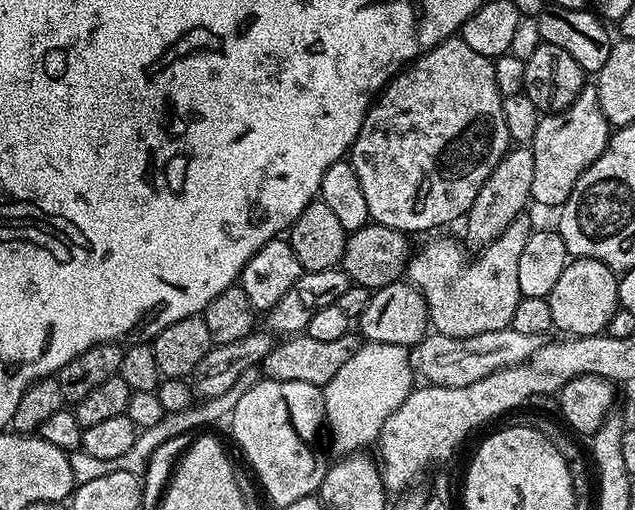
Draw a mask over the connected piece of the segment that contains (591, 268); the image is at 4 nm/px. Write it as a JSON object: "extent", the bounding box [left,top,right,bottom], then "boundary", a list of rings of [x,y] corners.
{"extent":[546,258,619,337],"boundary":[[[593,258],[568,259],[565,270],[561,270],[561,278],[557,278],[557,286],[546,296],[549,310],[553,310],[553,322],[560,333],[568,337],[598,336],[606,333],[613,314],[619,309],[619,276],[609,266]]]}

